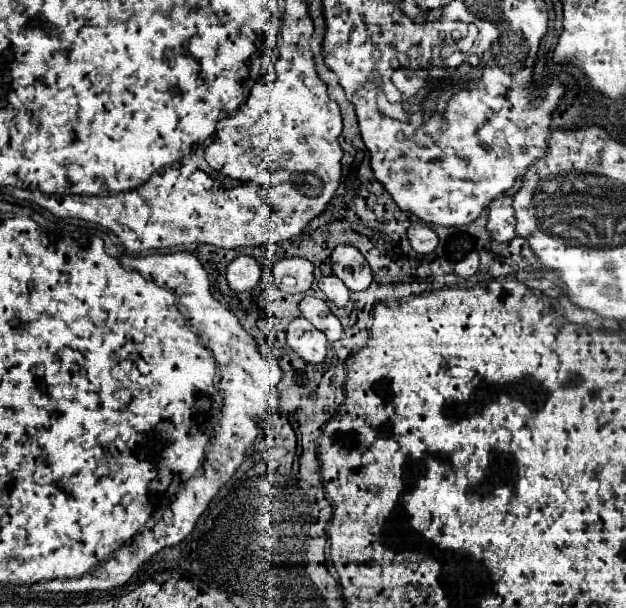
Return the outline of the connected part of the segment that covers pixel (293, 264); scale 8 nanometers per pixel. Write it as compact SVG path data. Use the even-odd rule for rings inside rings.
M286 257L274 265L272 285L284 293L306 293L314 281L314 265L302 257Z

